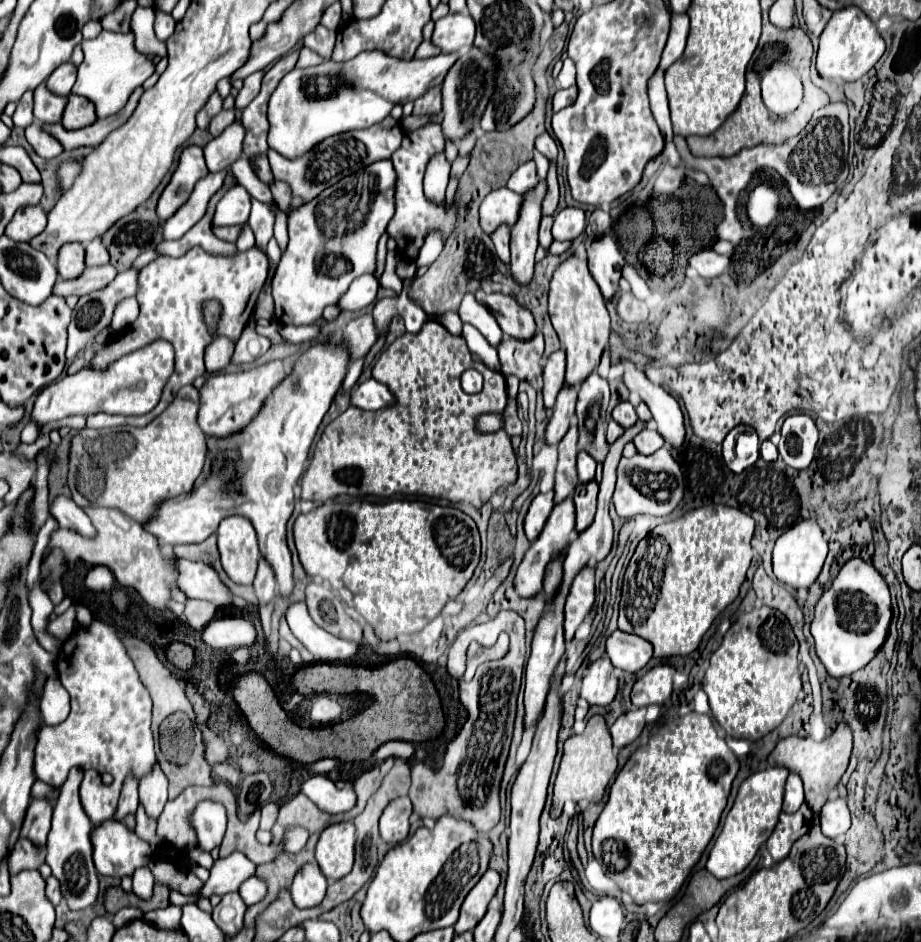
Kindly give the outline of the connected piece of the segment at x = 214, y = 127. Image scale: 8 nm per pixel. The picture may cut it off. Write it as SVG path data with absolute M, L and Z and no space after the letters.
M221 110L209 124L209 132L213 136L219 136L227 126L231 126L235 122L235 112L233 110Z

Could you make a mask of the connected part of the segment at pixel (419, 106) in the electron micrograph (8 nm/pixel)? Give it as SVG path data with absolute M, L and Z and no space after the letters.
M431 88L419 100L415 100L413 116L433 116L441 112L441 88Z

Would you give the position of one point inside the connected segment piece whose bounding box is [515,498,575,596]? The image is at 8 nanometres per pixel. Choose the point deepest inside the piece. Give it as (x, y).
(557, 532)

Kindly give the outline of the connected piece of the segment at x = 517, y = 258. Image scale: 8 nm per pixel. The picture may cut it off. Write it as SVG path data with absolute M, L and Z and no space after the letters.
M539 180L531 192L523 194L519 220L511 228L511 272L519 284L527 284L533 276L537 230L541 222L541 204L547 194L547 182Z

